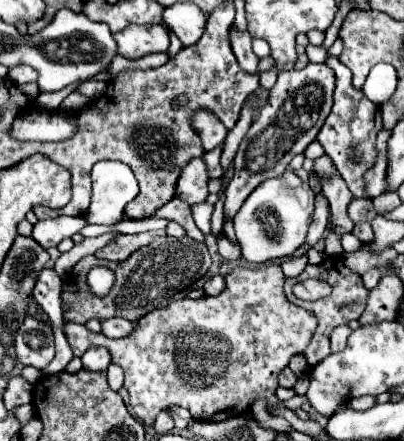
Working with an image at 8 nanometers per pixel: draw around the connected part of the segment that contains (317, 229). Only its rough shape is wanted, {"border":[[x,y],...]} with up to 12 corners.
{"border":[[315,197],[313,221],[305,243],[313,247],[329,225],[329,203]]}

